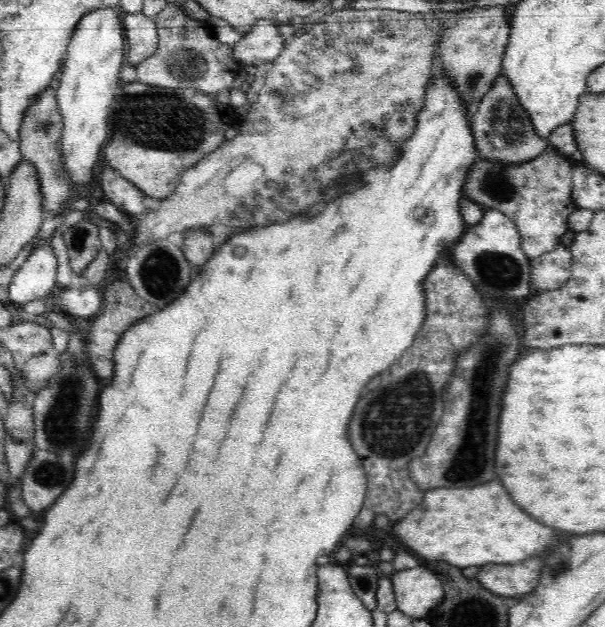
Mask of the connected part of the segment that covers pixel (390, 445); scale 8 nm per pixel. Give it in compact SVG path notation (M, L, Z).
M445 252L441 257L441 264L439 266L434 266L433 270L425 276L424 280L424 305L427 309L425 312L425 318L422 324L422 327L419 329L417 335L415 335L413 344L405 351L398 359L391 364L389 370L380 371L381 372L381 386L379 388L375 388L373 392L369 392L367 396L363 396L361 400L359 400L359 404L357 404L357 408L355 408L355 412L353 412L353 418L351 418L351 422L349 422L349 440L351 440L351 446L355 448L355 452L357 452L358 457L362 460L362 467L366 474L367 479L367 488L365 500L363 502L362 510L360 511L358 517L354 519L353 530L363 530L373 524L375 518L377 516L381 516L381 514L385 515L389 521L397 522L404 517L409 515L409 512L417 506L417 504L421 504L421 500L423 500L423 492L422 489L418 487L418 485L414 484L414 480L411 478L408 464L411 463L414 458L419 456L423 456L425 451L427 450L427 446L431 440L433 431L435 430L437 424L439 424L439 420L441 420L441 416L443 416L444 411L444 391L446 390L445 384L450 382L450 378L452 377L452 372L454 371L454 366L456 365L456 358L461 351L464 351L467 347L470 347L470 344L476 343L481 335L484 335L486 331L486 326L488 325L487 314L489 314L489 309L485 307L483 304L483 300L481 300L481 296L475 292L475 288L473 288L473 284L455 268L455 264L449 260L449 256L445 258Z

